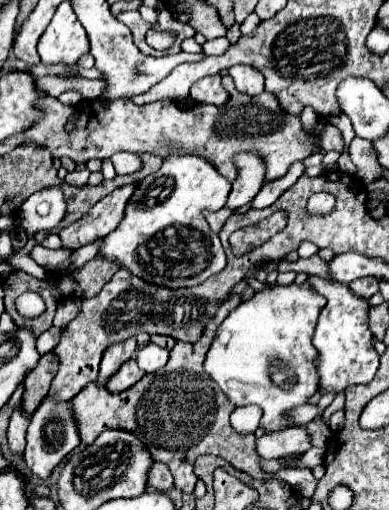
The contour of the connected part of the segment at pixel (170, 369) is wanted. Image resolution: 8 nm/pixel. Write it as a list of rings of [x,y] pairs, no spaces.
[[[232,295],[222,303],[216,317],[206,327],[200,341],[188,345],[188,343],[176,343],[180,347],[170,351],[168,363],[158,369],[156,373],[144,375],[136,385],[126,389],[124,393],[112,395],[106,387],[100,387],[96,383],[86,385],[74,399],[72,399],[72,413],[74,421],[78,425],[80,441],[84,445],[94,443],[94,439],[104,429],[126,429],[132,431],[152,453],[154,461],[162,461],[170,467],[174,475],[174,485],[184,491],[192,493],[196,475],[194,475],[194,461],[200,455],[216,455],[224,457],[230,465],[234,465],[240,471],[246,471],[254,479],[270,481],[276,479],[272,473],[266,473],[260,467],[260,457],[254,449],[256,437],[254,435],[238,435],[230,427],[230,413],[234,411],[234,405],[226,399],[226,395],[214,385],[214,381],[204,373],[202,363],[208,351],[208,345],[214,339],[216,329],[228,317],[230,311],[236,309],[236,305],[242,303],[240,295]]]

